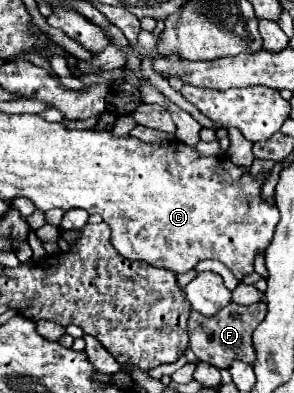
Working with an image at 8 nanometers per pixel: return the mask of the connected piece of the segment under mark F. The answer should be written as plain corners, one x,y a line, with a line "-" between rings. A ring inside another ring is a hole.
230,302
216,316
210,316
210,318
200,316
200,312
192,310
190,320
188,320
190,350
196,354
198,360
210,362
216,368
230,368
234,360
242,360
242,362
254,366
256,352
254,352
252,334
256,330
256,326
264,320
264,316
266,316
264,302
256,302
252,306
240,306
240,304

